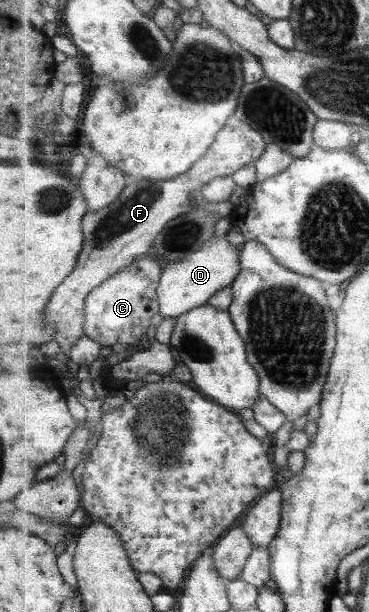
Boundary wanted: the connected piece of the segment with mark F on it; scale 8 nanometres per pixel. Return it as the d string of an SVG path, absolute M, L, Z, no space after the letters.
M231 122L217 134L211 149L187 173L172 180L131 179L116 202L102 210L86 213L83 218L84 244L76 270L52 296L44 316L50 326L55 326L54 340L62 346L62 350L70 354L76 342L85 336L85 302L96 287L134 264L138 257L148 254L156 235L164 230L168 222L194 209L204 185L215 178L232 176L248 164L257 163L266 150L266 139L258 130L242 122Z

